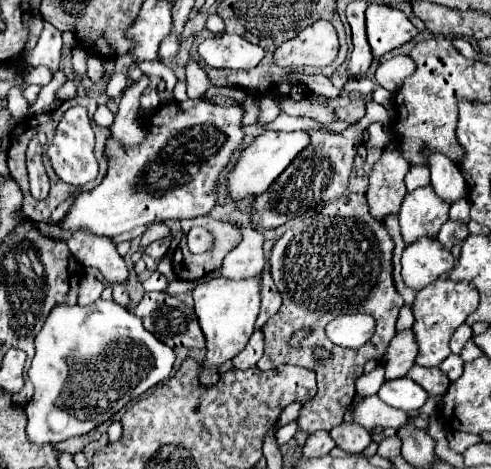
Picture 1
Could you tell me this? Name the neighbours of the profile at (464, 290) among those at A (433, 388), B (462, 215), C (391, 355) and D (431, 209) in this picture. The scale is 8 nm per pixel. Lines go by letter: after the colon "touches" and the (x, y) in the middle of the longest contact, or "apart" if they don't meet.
A: touches (427, 366)
B: apart
C: touches (416, 345)
D: apart

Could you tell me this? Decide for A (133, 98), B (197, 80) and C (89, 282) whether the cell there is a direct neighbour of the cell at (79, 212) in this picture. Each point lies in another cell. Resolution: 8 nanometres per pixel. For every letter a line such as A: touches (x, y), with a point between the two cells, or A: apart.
A: touches (131, 144)
B: touches (195, 98)
C: apart

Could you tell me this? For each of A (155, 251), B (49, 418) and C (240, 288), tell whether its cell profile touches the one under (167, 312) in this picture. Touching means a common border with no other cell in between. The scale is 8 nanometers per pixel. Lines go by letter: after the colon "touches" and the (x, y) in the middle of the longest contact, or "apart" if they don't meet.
A: apart
B: touches (151, 331)
C: touches (199, 326)

